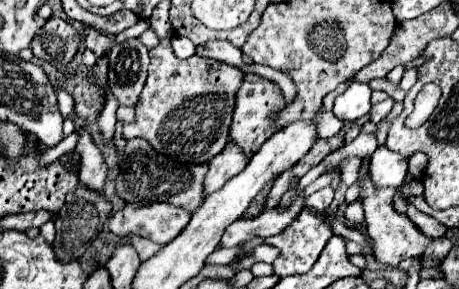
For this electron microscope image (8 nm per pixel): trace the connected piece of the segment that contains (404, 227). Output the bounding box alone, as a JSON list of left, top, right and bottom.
[360,179,432,265]

